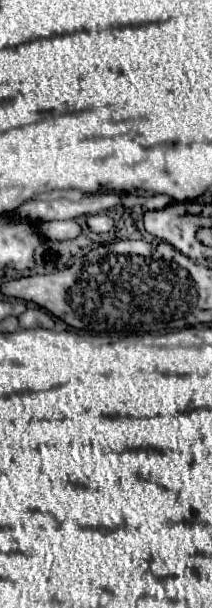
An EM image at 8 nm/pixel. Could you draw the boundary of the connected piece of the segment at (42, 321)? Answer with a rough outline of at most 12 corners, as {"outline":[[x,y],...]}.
{"outline":[[26,309],[20,329],[54,329],[54,319],[42,309]]}

